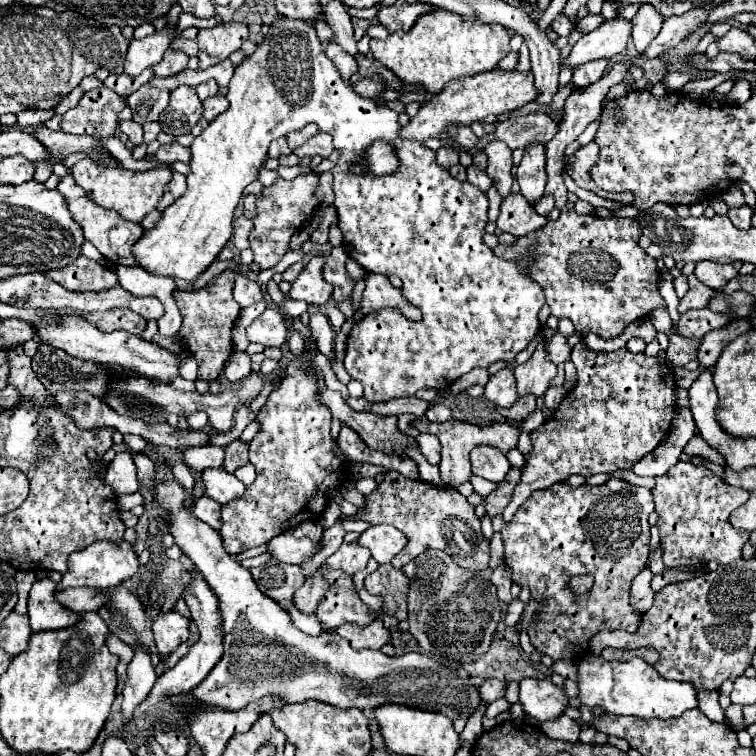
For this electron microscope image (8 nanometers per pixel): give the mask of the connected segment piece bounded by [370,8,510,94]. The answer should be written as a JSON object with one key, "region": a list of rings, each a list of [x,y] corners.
{"region":[[[438,8],[438,10],[428,12],[428,16],[420,16],[420,20],[416,20],[416,24],[412,26],[412,32],[394,32],[386,40],[372,38],[370,50],[372,50],[374,58],[378,62],[382,62],[388,70],[392,70],[402,82],[422,84],[430,94],[438,94],[452,80],[494,70],[498,60],[502,60],[506,54],[510,54],[510,36],[508,36],[508,30],[502,28],[500,24],[466,22],[460,16]]]}

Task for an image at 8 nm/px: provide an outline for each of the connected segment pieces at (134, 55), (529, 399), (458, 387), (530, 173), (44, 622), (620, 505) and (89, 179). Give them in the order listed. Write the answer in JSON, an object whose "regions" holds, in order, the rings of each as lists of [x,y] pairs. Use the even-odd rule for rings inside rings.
{"regions":[[[[174,4],[168,14],[168,28],[162,32],[154,32],[152,36],[144,38],[144,40],[132,40],[126,60],[124,60],[124,72],[128,76],[138,76],[144,68],[152,68],[154,64],[158,64],[164,56],[164,50],[170,46],[174,34],[172,34],[172,26],[176,24],[176,16],[182,12],[180,4]]],[[[522,396],[522,398],[518,398],[510,408],[498,408],[498,412],[500,412],[504,418],[516,420],[516,422],[526,420],[534,410],[536,410],[536,396]]],[[[474,368],[472,372],[460,376],[460,380],[456,380],[456,382],[450,386],[450,390],[452,390],[454,394],[458,394],[458,392],[466,390],[468,386],[474,386],[474,384],[482,384],[482,386],[484,386],[486,382],[488,382],[488,370],[486,370],[486,368]]],[[[540,142],[528,144],[524,148],[522,162],[516,168],[516,178],[518,178],[518,184],[520,184],[522,196],[530,204],[534,204],[544,194],[544,186],[546,186],[544,166],[546,166],[544,144],[540,144]]],[[[38,580],[28,596],[28,616],[34,632],[60,630],[72,626],[78,616],[54,600],[56,584],[52,580]]],[[[608,480],[600,486],[578,486],[578,488],[570,488],[566,484],[552,484],[552,488],[546,488],[544,492],[534,492],[524,504],[522,508],[516,512],[516,516],[506,524],[506,528],[502,530],[502,538],[504,538],[504,552],[506,552],[506,558],[504,558],[504,564],[512,568],[512,580],[520,586],[528,586],[532,596],[536,600],[540,598],[546,598],[548,600],[548,606],[544,608],[542,616],[540,616],[540,622],[538,624],[530,624],[528,626],[528,636],[530,636],[530,642],[532,646],[542,652],[542,654],[548,654],[552,660],[584,660],[590,656],[590,640],[594,634],[598,634],[600,630],[626,630],[626,632],[636,632],[640,622],[642,622],[642,614],[640,612],[634,612],[632,604],[630,604],[630,584],[634,580],[636,574],[640,574],[644,568],[646,568],[646,562],[648,562],[648,542],[650,542],[650,526],[648,526],[648,516],[654,512],[654,500],[652,500],[652,492],[644,486],[634,486],[630,482],[624,482],[624,480]],[[578,574],[592,574],[594,576],[594,586],[584,592],[584,594],[576,594],[570,590],[570,578],[572,576],[578,576]]],[[[84,158],[74,164],[72,176],[74,176],[76,184],[84,188],[88,198],[92,202],[96,202],[98,206],[116,210],[118,214],[122,214],[124,220],[142,222],[146,214],[156,210],[156,206],[164,194],[164,186],[172,180],[172,170],[170,168],[154,168],[154,170],[146,170],[146,172],[134,172],[134,170],[126,170],[122,166],[106,168],[106,166],[96,164],[94,160]]]]}

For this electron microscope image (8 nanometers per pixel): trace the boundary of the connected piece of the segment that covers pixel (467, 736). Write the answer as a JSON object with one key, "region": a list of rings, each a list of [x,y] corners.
{"region":[[[481,703],[476,712],[468,719],[465,729],[460,733],[460,747],[464,743],[474,744],[483,733],[482,716],[487,706],[487,703]]]}

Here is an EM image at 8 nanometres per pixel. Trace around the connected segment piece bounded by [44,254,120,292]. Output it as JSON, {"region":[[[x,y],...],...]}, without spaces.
{"region":[[[82,254],[70,266],[48,270],[44,276],[74,292],[102,292],[120,284],[114,270],[94,260],[86,260]]]}

